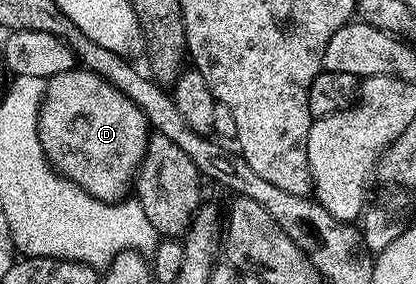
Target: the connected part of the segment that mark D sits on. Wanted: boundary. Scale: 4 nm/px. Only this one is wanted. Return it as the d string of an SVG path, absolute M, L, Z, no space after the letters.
M72 69L47 79L43 104L39 106L39 140L47 162L97 201L119 201L132 186L147 148L149 124L145 113L125 93L90 69Z

